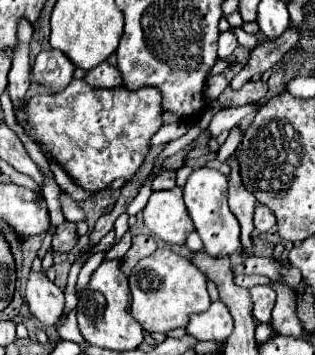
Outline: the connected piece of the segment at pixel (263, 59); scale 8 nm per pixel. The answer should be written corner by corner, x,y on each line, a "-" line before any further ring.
289,27
283,35
279,35
279,39
273,39
273,41
265,41
265,43
259,43
253,51
251,51
251,57
249,57
249,63
243,71
239,71
235,75
235,79
231,81
231,87
233,89
239,89
243,83
247,83
255,73
265,73
269,71
275,63
281,61
281,57
291,51
299,41
299,31
295,27

